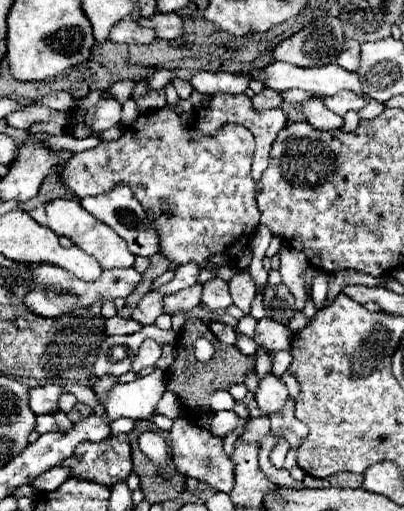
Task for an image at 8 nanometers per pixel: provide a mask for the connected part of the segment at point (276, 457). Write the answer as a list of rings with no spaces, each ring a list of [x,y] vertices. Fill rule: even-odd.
[[[279,440],[279,442],[277,442],[277,446],[275,446],[275,448],[273,448],[273,452],[271,452],[271,462],[273,462],[273,466],[275,466],[275,468],[283,468],[283,460],[285,460],[287,450],[289,450],[287,440]]]

